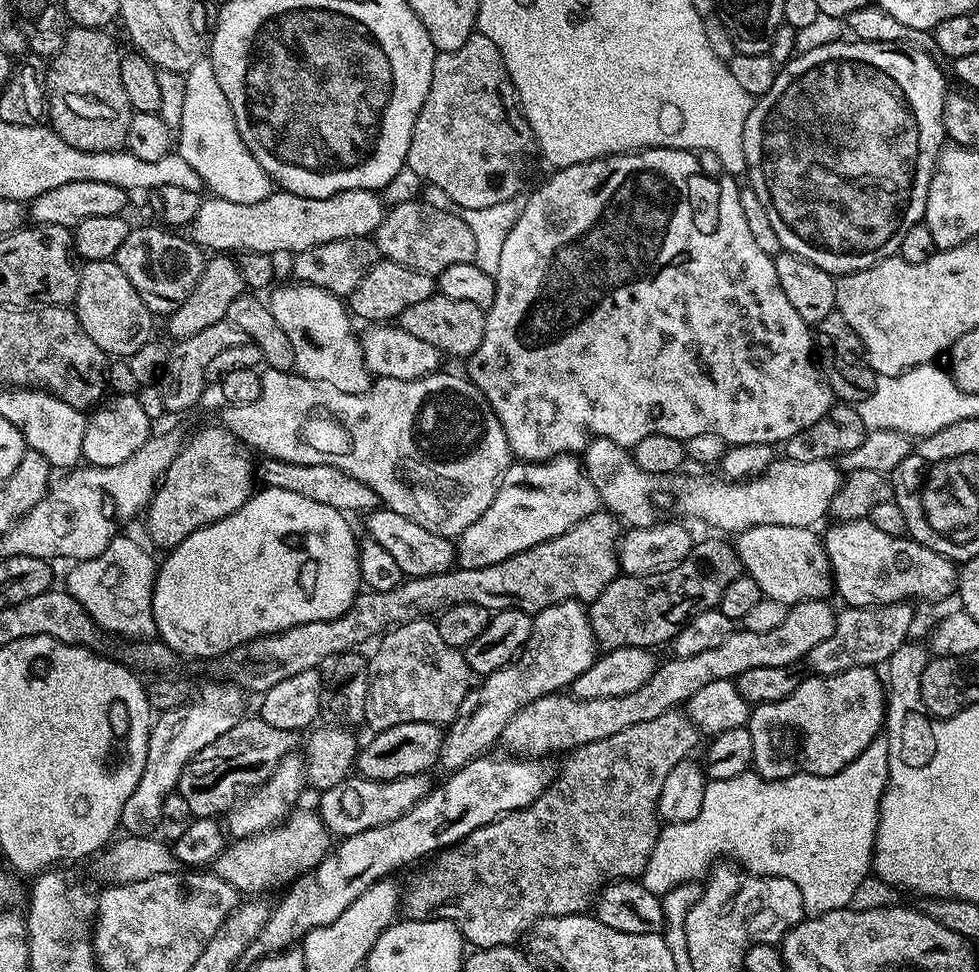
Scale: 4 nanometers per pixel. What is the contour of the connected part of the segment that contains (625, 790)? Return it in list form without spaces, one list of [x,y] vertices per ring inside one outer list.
[[[673,710],[666,714],[658,714],[658,718],[650,718],[650,722],[638,722],[638,726],[626,726],[626,730],[618,730],[618,734],[610,734],[610,738],[602,738],[598,742],[590,742],[581,748],[572,749],[563,757],[564,765],[562,763],[559,765],[556,776],[552,779],[552,785],[538,799],[530,802],[530,806],[508,812],[494,822],[474,830],[474,834],[470,834],[459,844],[443,849],[431,861],[433,864],[425,872],[418,873],[413,878],[412,885],[403,889],[403,915],[410,920],[427,920],[429,918],[448,920],[456,925],[456,929],[464,935],[465,941],[473,949],[479,950],[515,945],[517,942],[523,941],[531,928],[547,916],[579,916],[587,913],[605,886],[614,880],[636,878],[643,873],[662,827],[656,810],[656,803],[662,794],[662,785],[666,783],[666,777],[670,774],[670,770],[674,770],[674,766],[678,766],[678,762],[687,760],[693,755],[692,751],[695,750],[699,740],[702,740],[702,734],[694,726],[692,719],[688,717],[687,711]]]

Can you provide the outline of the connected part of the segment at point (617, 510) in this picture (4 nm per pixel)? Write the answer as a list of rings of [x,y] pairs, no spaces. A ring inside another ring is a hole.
[[[594,436],[584,447],[582,460],[586,465],[590,482],[596,484],[601,505],[617,520],[634,528],[648,528],[657,523],[658,516],[655,506],[652,505],[652,495],[659,490],[662,484],[661,477],[646,474],[646,470],[638,467],[632,461],[629,449],[610,442],[608,436]]]

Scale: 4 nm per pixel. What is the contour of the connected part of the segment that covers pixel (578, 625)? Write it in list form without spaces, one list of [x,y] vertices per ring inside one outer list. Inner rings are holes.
[[[579,600],[558,602],[546,610],[535,613],[532,633],[524,648],[512,663],[494,674],[483,677],[484,684],[475,689],[476,705],[472,713],[461,714],[447,725],[444,745],[440,751],[439,767],[455,770],[466,766],[471,760],[485,755],[493,743],[499,741],[506,722],[522,710],[534,698],[551,696],[567,689],[586,670],[598,655],[596,639],[592,637],[592,627],[588,621],[585,605]]]

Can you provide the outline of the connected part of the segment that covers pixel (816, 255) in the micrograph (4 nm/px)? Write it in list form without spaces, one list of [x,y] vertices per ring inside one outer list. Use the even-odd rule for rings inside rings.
[[[853,39],[852,44],[844,43],[817,43],[816,48],[810,49],[809,52],[801,51],[793,55],[792,59],[777,71],[774,86],[770,86],[770,90],[766,90],[766,94],[753,103],[744,131],[744,153],[748,163],[747,183],[754,190],[754,194],[758,194],[758,202],[762,202],[763,208],[766,209],[766,215],[770,217],[770,222],[778,233],[781,249],[798,254],[814,262],[814,266],[833,274],[857,272],[899,253],[902,238],[906,238],[906,230],[923,221],[930,178],[936,170],[940,149],[946,143],[942,126],[942,106],[946,95],[946,72],[943,67],[937,65],[922,49],[909,43],[859,39]]]

